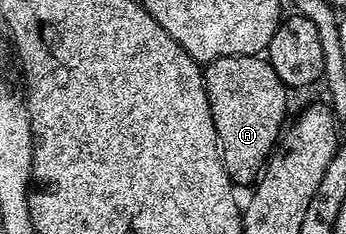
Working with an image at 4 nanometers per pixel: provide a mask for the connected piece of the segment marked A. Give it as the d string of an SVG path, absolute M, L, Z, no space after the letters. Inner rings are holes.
M263 56L255 57L223 57L207 62L203 66L204 86L210 103L210 111L214 119L216 134L220 140L220 154L233 186L251 186L263 170L282 130L285 128L284 112L288 109L289 90L274 75L274 67Z

